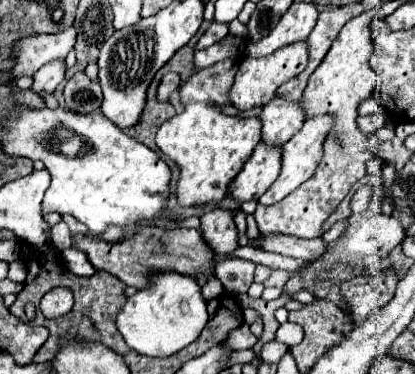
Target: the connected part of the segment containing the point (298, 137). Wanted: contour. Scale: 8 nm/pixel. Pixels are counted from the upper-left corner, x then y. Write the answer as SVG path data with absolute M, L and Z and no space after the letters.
M330 115L312 117L312 119L308 119L300 127L300 131L288 143L284 143L284 147L282 147L282 169L280 169L280 175L270 185L270 189L258 199L260 205L274 205L274 203L282 201L286 195L290 195L290 191L294 191L296 187L300 187L306 179L310 179L314 175L314 171L316 171L316 167L318 167L318 163L322 159L322 143L324 143L330 127L332 127L332 117Z

